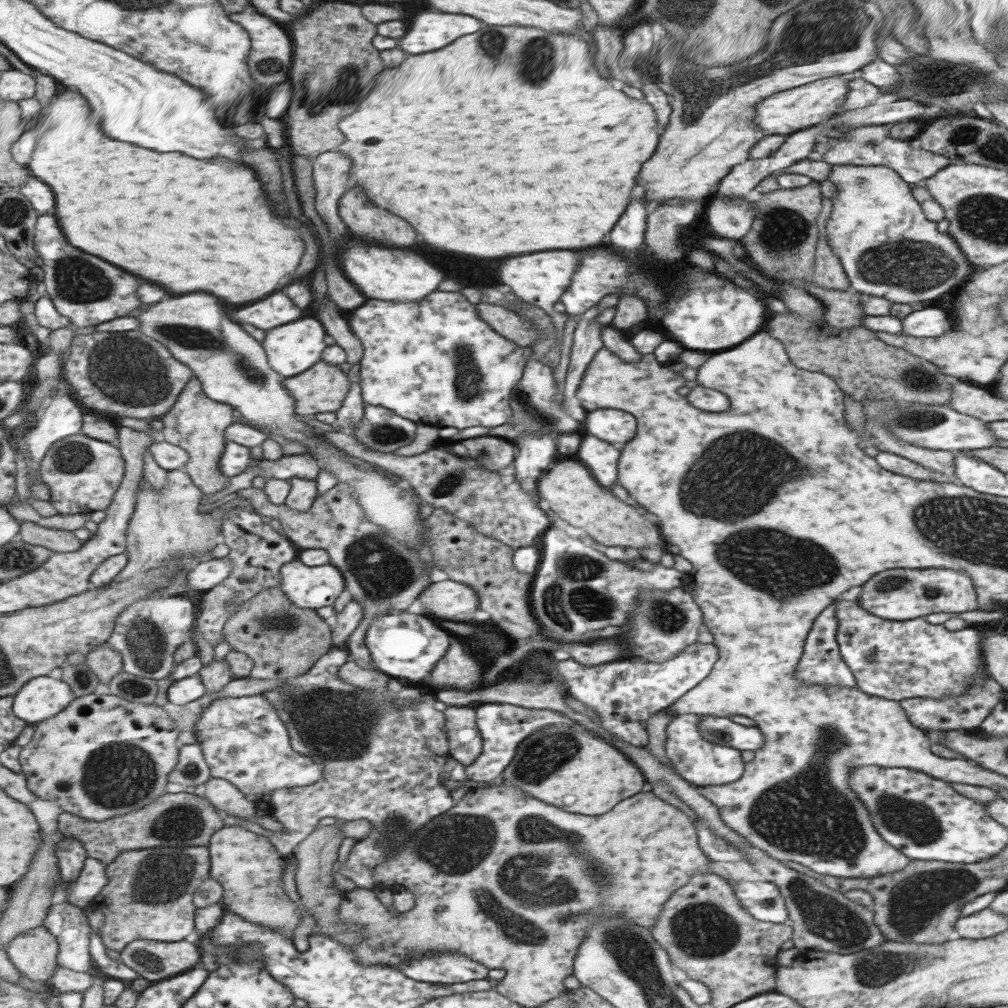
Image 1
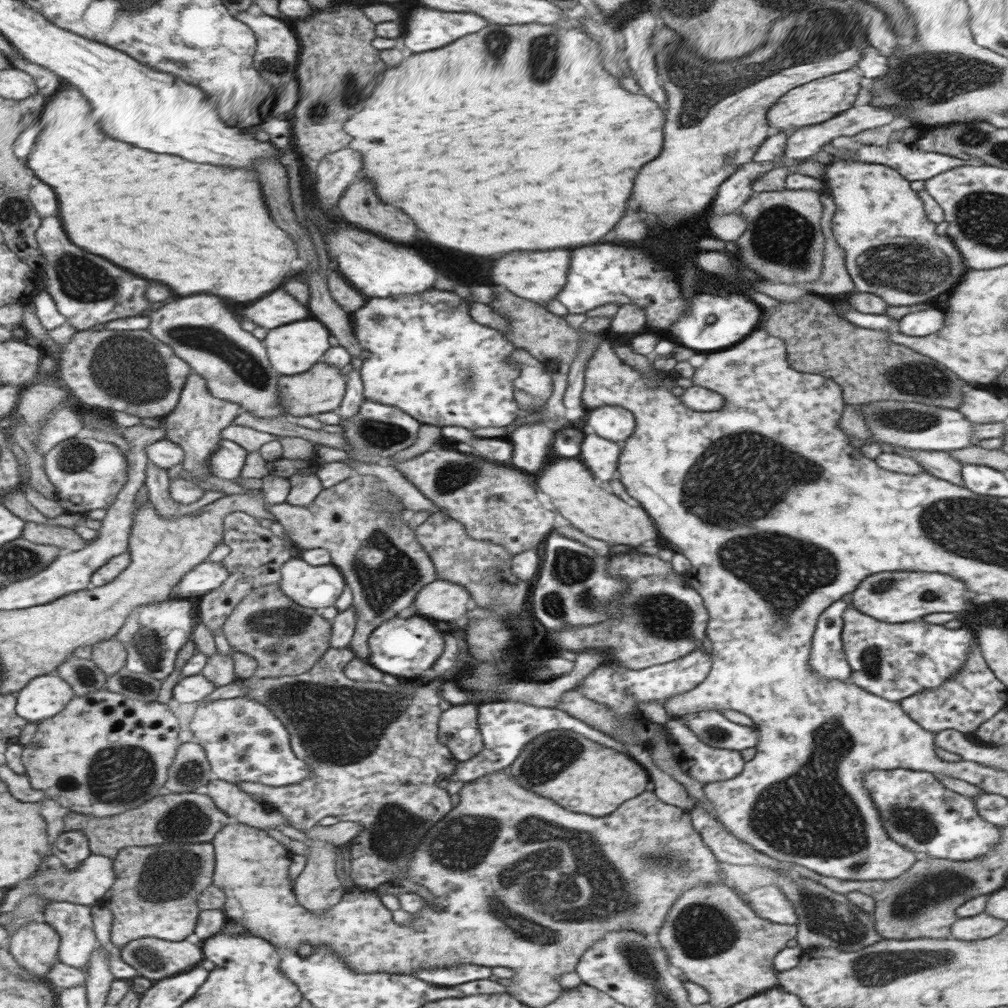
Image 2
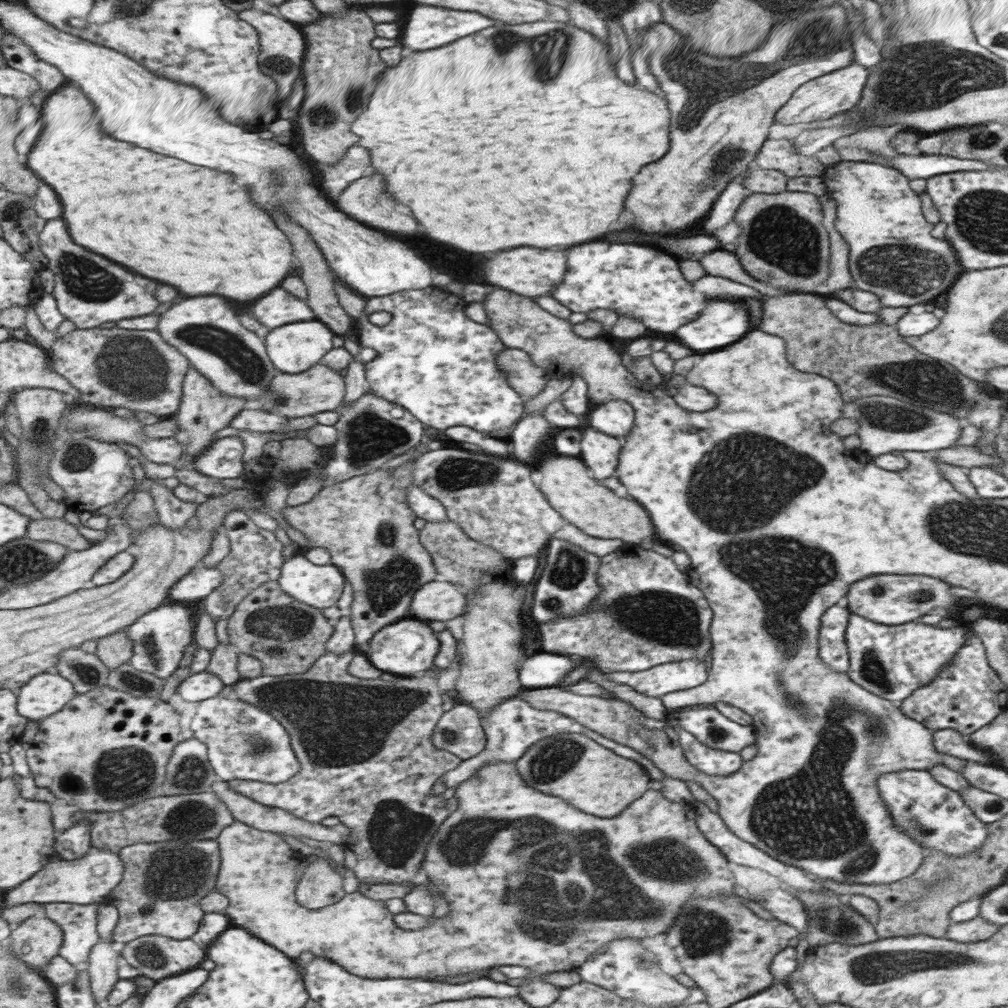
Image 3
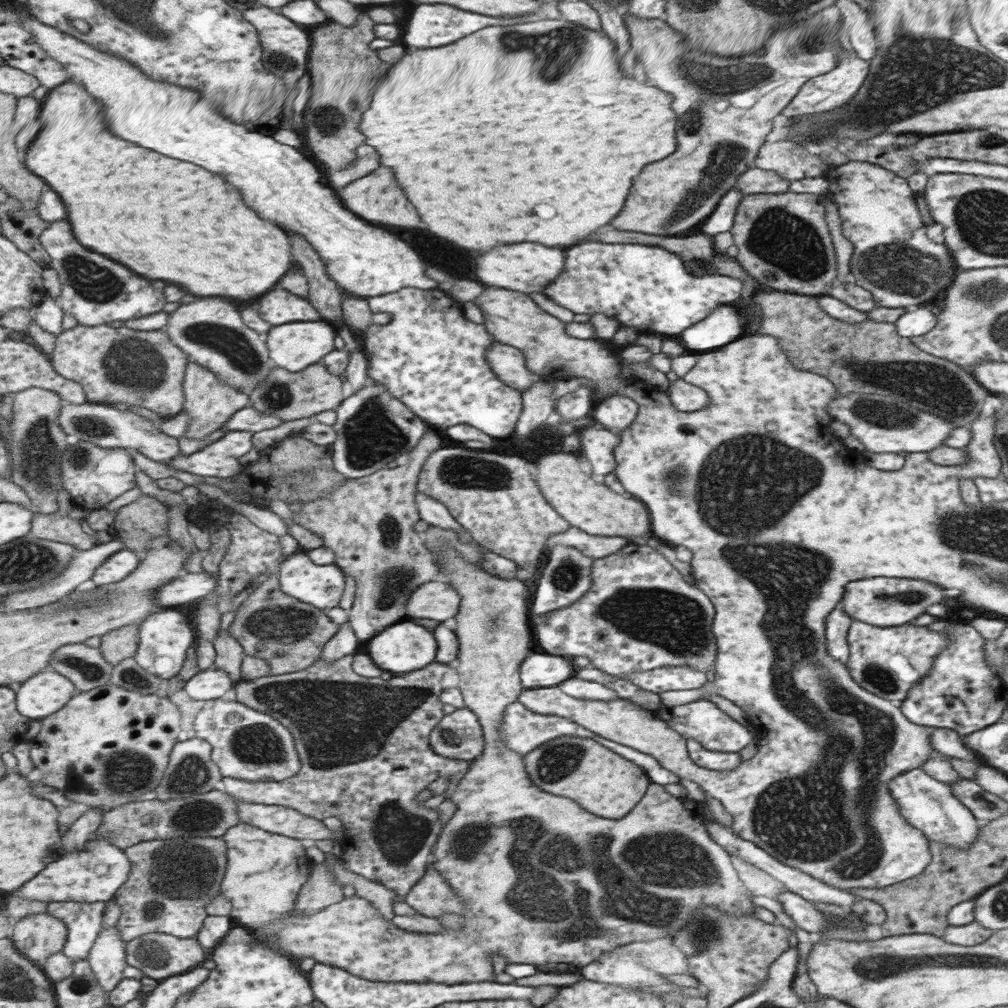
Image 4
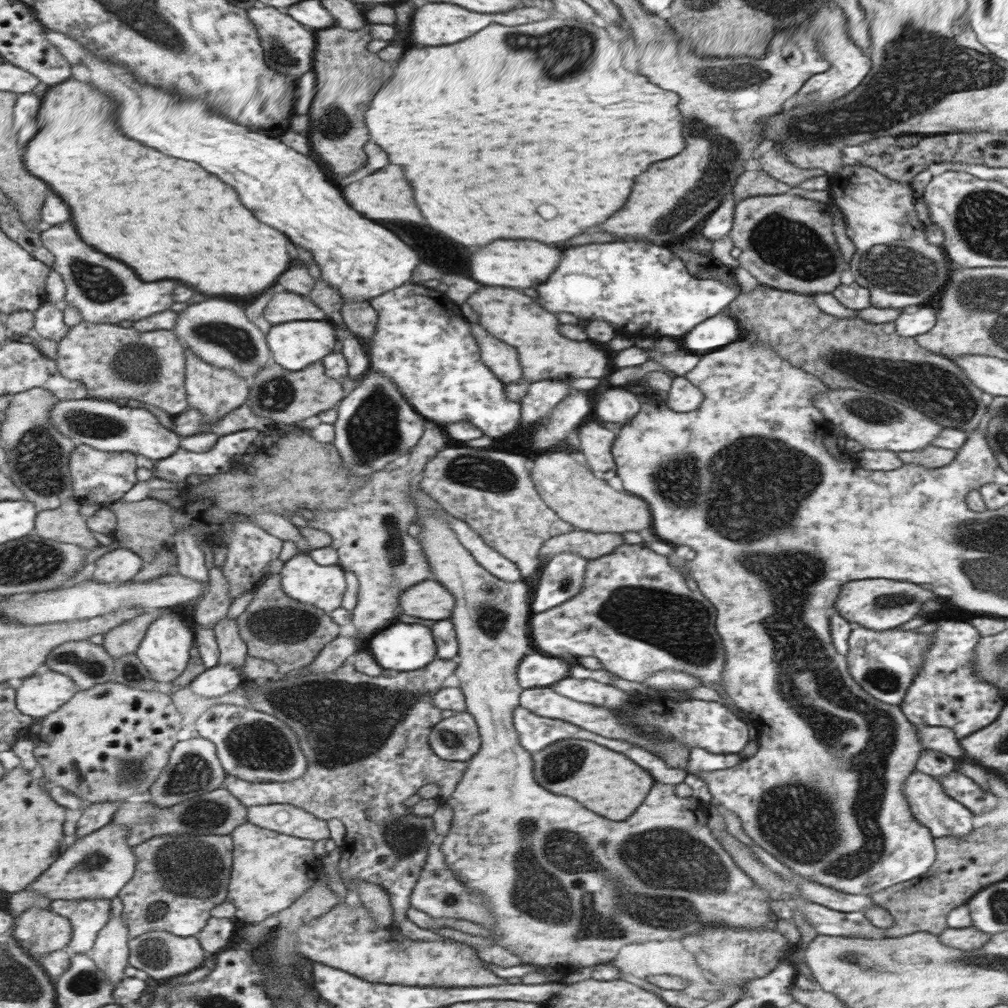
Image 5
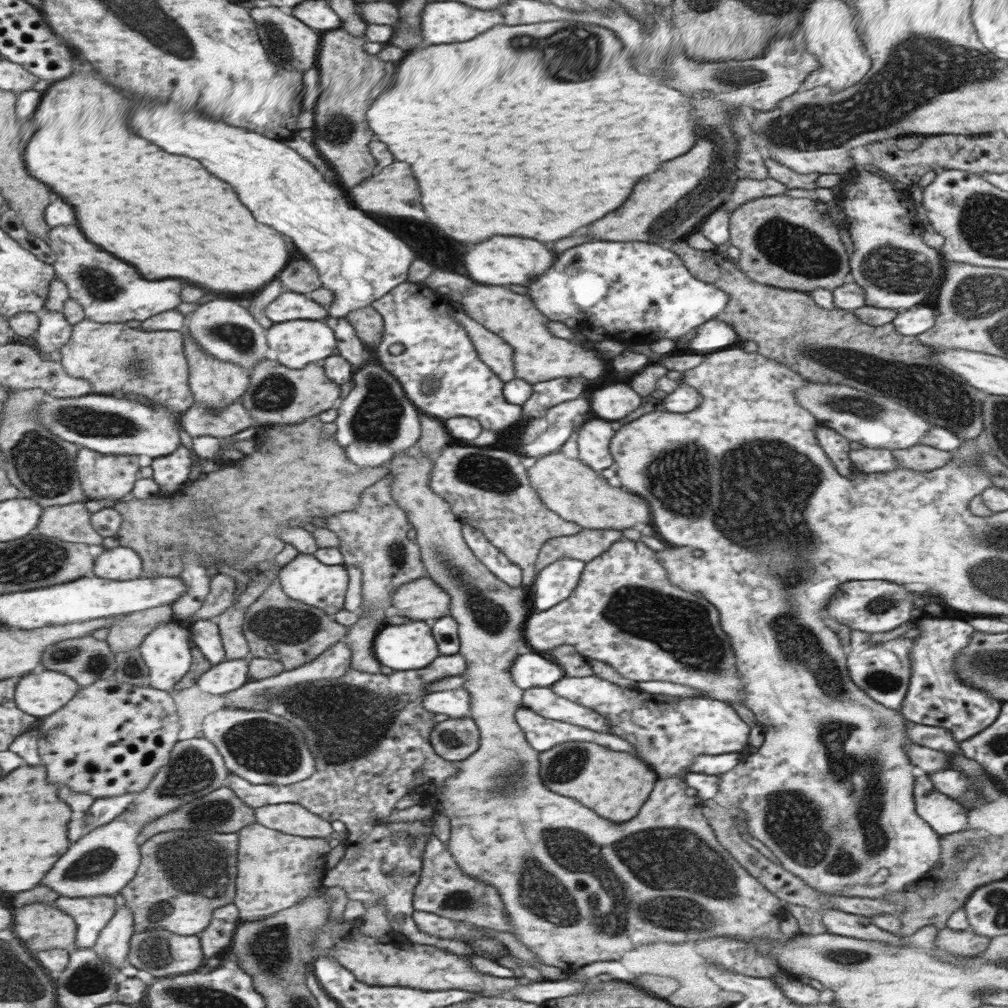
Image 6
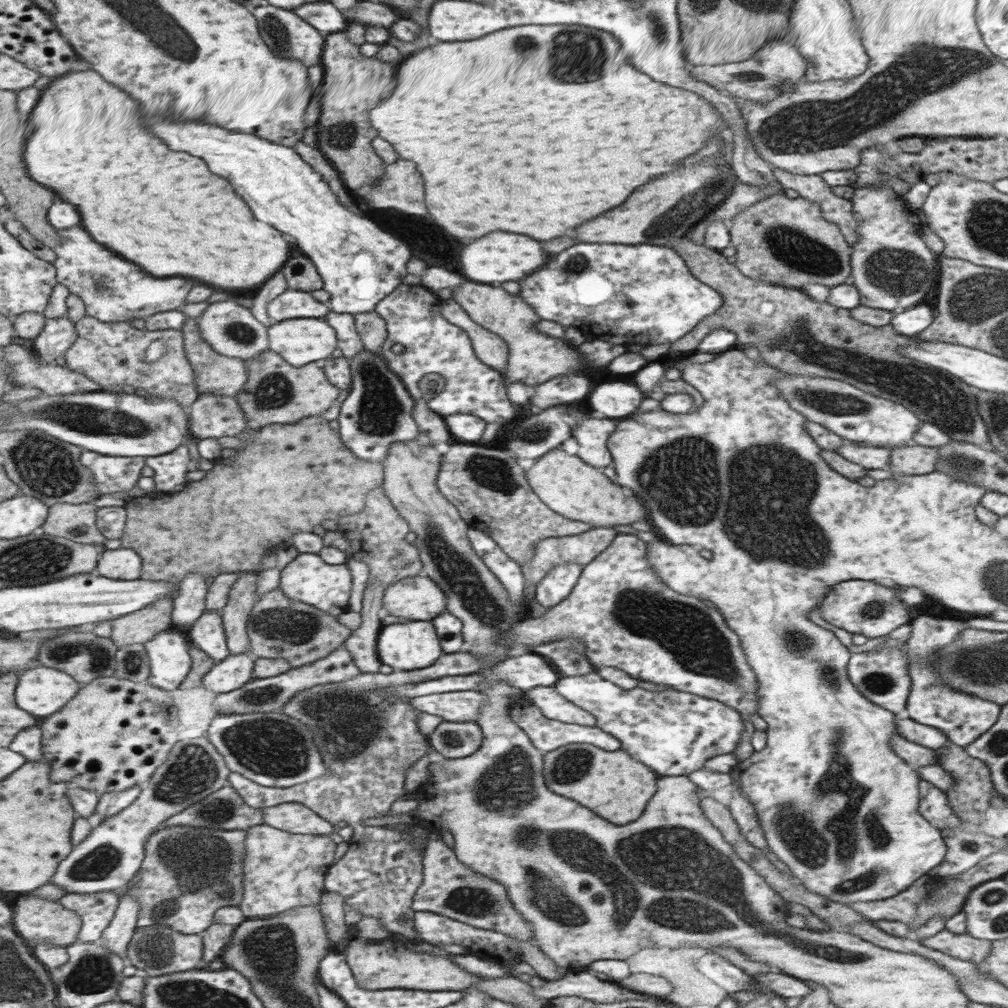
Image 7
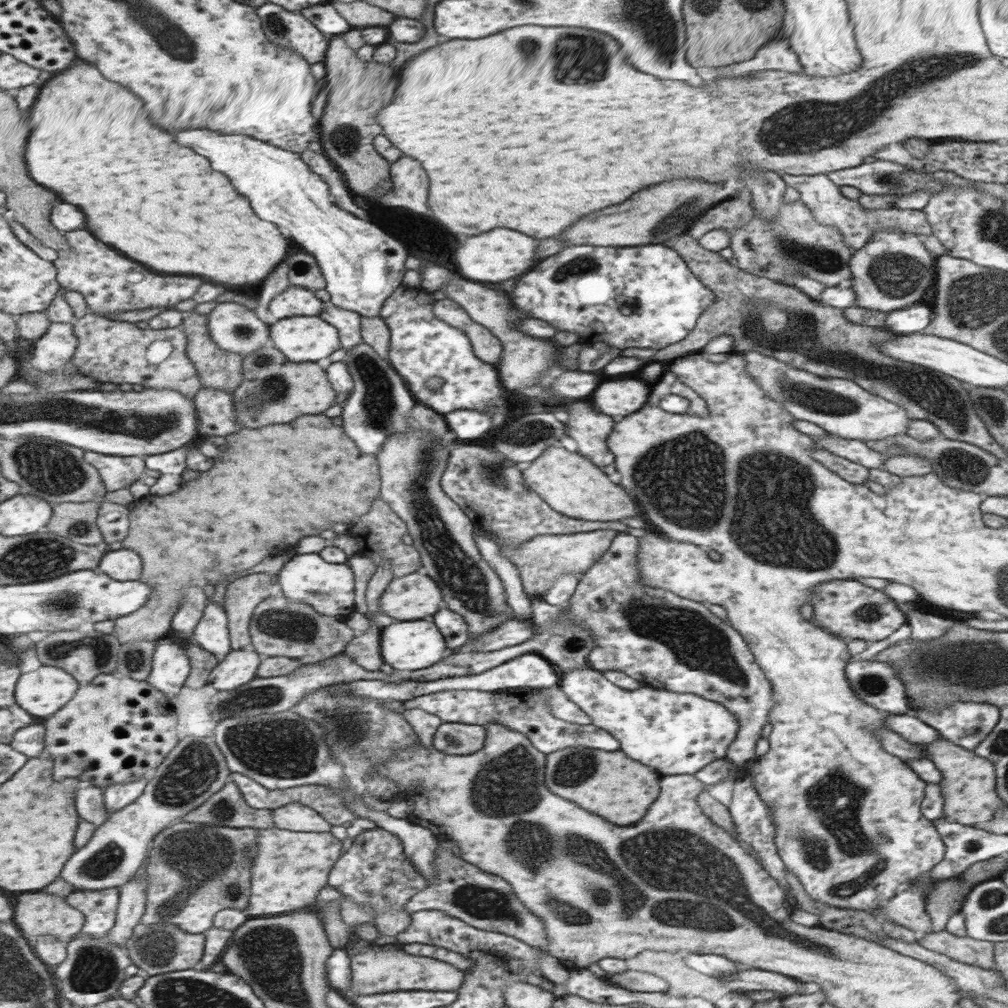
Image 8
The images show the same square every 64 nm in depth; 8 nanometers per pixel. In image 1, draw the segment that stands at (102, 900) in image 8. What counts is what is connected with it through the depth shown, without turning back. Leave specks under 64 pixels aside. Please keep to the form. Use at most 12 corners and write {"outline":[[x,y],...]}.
{"outline":[[51,906],[44,924],[63,968],[89,973],[91,926],[81,906]]}

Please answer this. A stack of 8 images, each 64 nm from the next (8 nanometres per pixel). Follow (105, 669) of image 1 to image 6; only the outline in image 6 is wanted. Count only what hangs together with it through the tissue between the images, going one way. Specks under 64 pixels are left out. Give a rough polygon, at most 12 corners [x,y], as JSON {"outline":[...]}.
{"outline":[[172,605],[125,615],[106,640],[115,655],[140,647],[161,624]]}

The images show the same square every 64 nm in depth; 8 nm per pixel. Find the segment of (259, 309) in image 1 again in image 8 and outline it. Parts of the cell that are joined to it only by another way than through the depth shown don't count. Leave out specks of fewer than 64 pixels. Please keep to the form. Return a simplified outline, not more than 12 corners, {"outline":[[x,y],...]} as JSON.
{"outline":[[290,286],[270,304],[279,320],[320,316],[327,306],[316,291]]}

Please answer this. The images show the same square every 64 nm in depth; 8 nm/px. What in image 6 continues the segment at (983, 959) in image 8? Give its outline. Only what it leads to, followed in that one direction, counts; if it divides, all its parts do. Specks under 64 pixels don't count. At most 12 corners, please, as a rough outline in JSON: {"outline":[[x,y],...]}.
{"outline":[[968,929],[937,931],[933,943],[947,953],[973,957],[989,938]]}

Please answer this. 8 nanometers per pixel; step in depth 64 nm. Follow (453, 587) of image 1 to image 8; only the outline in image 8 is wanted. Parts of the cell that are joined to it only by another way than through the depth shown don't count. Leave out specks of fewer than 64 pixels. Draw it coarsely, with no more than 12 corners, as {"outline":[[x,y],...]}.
{"outline":[[415,572],[390,579],[379,610],[397,621],[430,619],[439,585]]}

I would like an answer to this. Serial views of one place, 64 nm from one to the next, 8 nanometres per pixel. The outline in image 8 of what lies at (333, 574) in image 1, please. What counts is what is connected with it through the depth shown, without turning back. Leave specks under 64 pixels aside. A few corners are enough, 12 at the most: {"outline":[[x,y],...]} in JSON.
{"outline":[[319,553],[296,555],[284,564],[278,589],[313,592],[339,606],[355,604],[355,575],[348,563]]}

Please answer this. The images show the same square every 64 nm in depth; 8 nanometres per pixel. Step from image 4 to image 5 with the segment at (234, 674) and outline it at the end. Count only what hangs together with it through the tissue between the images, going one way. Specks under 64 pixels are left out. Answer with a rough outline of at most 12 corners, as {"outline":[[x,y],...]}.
{"outline":[[237,618],[215,626],[220,664],[243,668],[249,648]]}

